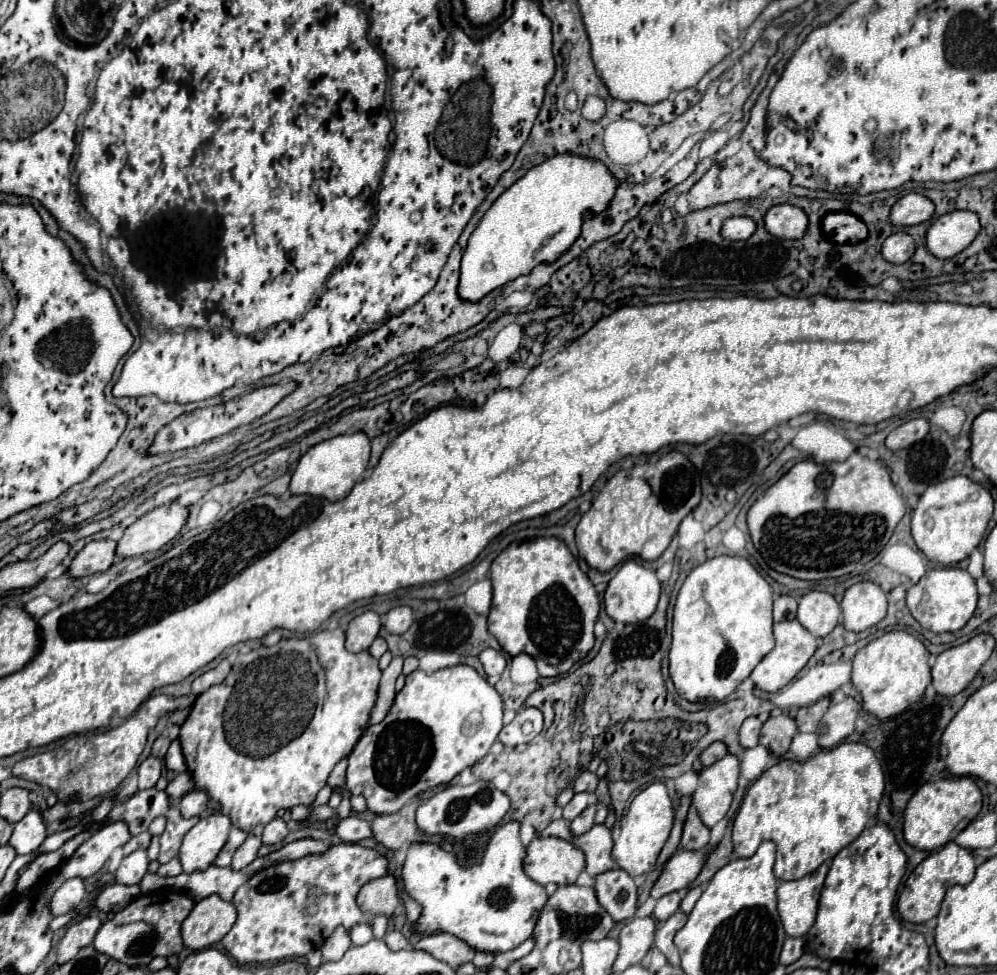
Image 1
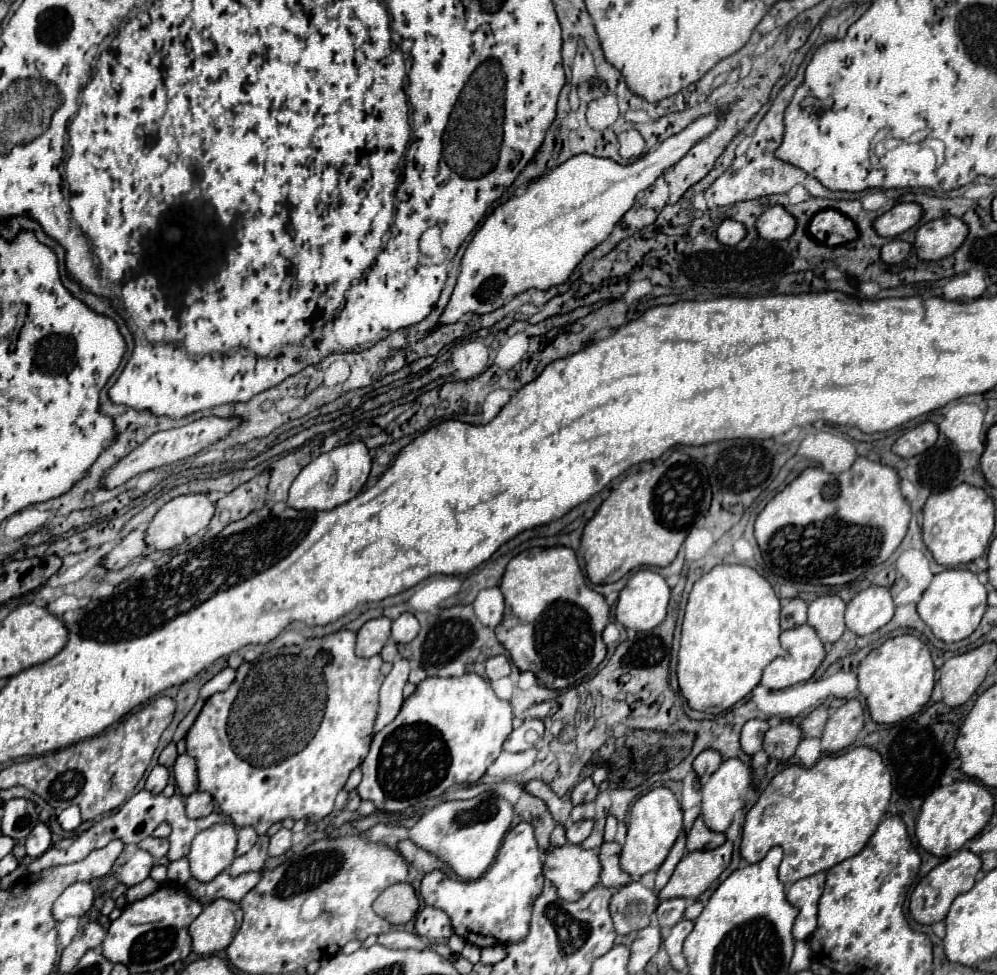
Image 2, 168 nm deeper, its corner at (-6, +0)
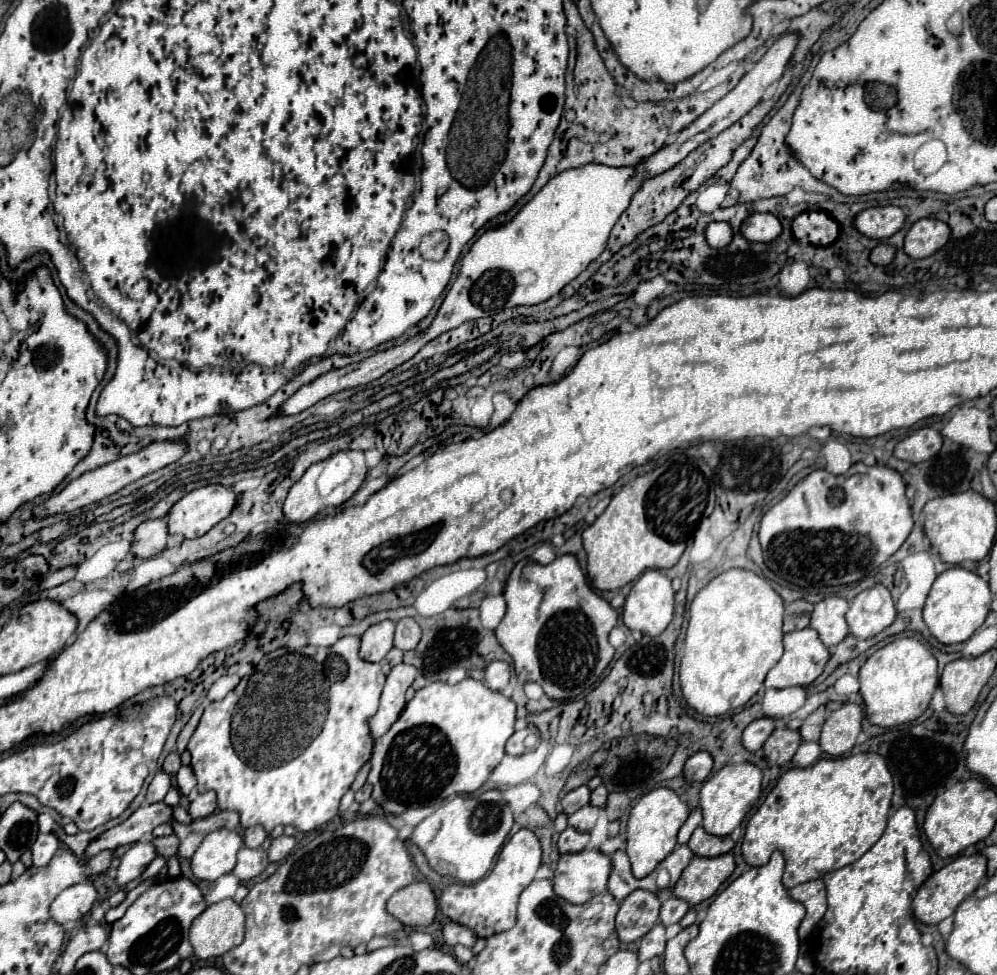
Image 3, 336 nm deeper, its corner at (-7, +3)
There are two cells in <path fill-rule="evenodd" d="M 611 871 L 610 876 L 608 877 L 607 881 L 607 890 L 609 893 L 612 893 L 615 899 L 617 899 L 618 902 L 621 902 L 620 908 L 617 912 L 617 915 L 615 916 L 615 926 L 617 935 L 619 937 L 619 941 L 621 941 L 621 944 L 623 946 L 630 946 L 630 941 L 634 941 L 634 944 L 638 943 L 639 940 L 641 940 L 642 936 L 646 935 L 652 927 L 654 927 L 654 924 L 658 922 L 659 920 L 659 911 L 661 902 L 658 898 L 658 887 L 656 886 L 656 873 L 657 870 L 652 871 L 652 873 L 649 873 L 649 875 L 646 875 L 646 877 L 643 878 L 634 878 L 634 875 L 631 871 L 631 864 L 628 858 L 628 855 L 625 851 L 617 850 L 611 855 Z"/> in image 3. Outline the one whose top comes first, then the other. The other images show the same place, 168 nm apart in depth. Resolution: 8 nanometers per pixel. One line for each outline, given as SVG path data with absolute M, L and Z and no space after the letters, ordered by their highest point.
M617 850L612 853L611 865L607 890L609 893L612 893L618 902L622 902L629 893L632 893L636 889L644 889L652 891L652 893L658 892L658 887L656 886L657 870L652 871L646 877L634 878L631 871L631 864L625 851Z
M636 889L621 902L615 916L615 926L619 941L623 946L630 946L646 935L659 920L661 902L657 893Z

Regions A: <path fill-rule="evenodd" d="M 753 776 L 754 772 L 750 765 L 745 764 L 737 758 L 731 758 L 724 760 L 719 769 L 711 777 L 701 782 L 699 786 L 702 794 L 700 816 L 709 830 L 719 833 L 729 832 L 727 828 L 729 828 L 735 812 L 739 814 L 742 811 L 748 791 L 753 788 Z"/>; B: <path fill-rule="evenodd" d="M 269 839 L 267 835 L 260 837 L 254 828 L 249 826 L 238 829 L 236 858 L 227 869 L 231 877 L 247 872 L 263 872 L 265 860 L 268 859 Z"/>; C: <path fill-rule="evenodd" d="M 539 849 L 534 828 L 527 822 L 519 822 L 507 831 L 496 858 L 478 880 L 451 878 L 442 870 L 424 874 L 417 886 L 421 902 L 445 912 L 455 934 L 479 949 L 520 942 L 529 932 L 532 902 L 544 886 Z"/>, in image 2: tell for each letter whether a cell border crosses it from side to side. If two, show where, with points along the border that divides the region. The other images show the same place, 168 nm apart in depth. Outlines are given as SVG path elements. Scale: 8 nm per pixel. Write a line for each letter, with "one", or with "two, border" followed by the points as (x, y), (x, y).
A: one
B: two, border (260, 837), (246, 852), (236, 856)
C: one

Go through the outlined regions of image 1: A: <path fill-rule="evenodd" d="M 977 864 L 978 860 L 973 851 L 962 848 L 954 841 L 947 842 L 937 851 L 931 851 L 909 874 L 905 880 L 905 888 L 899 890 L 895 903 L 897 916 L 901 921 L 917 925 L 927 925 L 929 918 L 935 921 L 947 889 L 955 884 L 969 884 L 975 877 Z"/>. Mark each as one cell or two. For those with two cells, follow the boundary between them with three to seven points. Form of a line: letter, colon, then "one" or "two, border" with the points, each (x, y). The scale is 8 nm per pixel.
A: one

